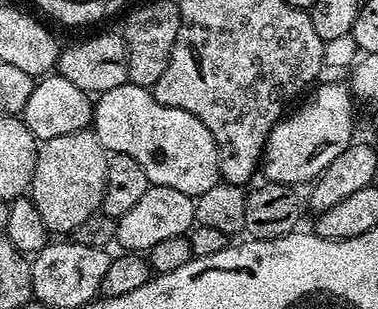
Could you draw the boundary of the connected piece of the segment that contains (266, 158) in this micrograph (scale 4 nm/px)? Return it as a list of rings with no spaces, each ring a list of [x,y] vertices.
[[[346,83],[322,84],[298,105],[300,108],[296,112],[288,111],[269,134],[267,149],[263,151],[261,172],[267,175],[264,177],[270,183],[300,186],[314,182],[325,166],[329,166],[329,162],[333,162],[341,150],[353,143],[354,136],[351,135],[355,132],[355,108],[351,105],[353,97],[350,87]]]

